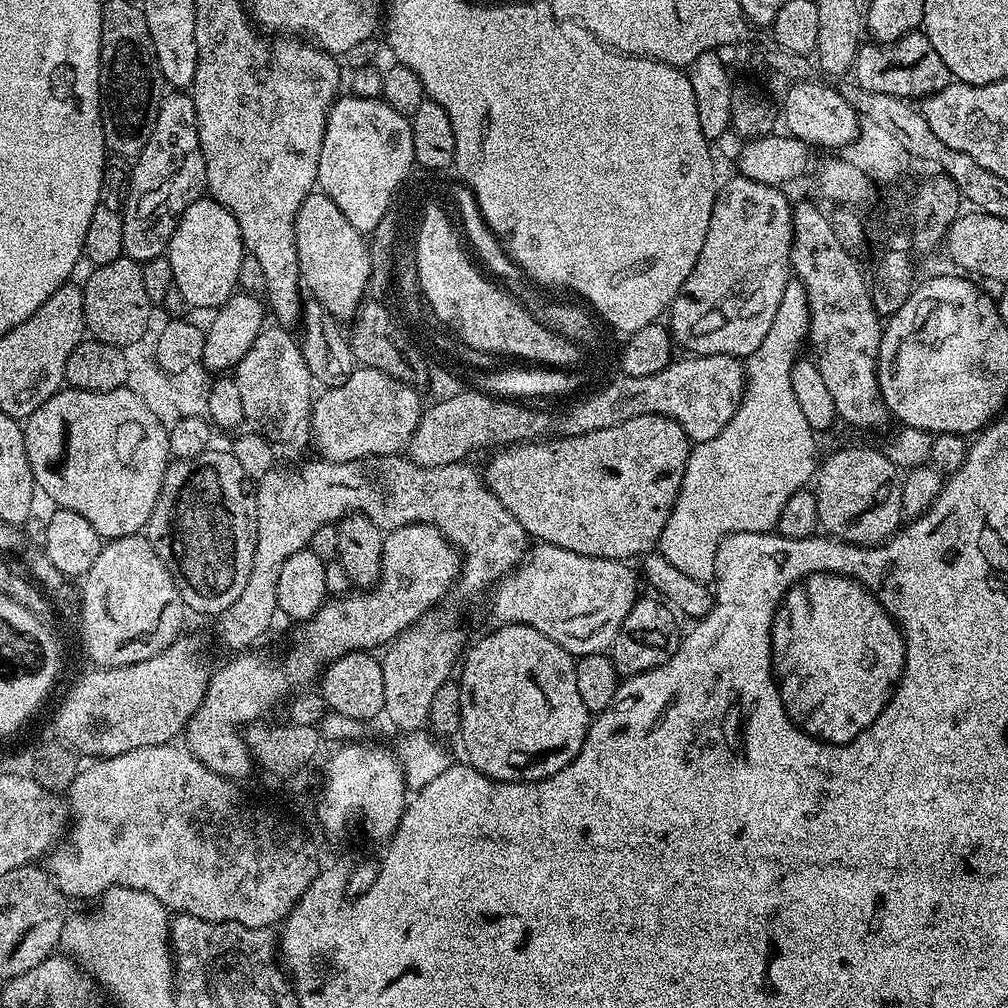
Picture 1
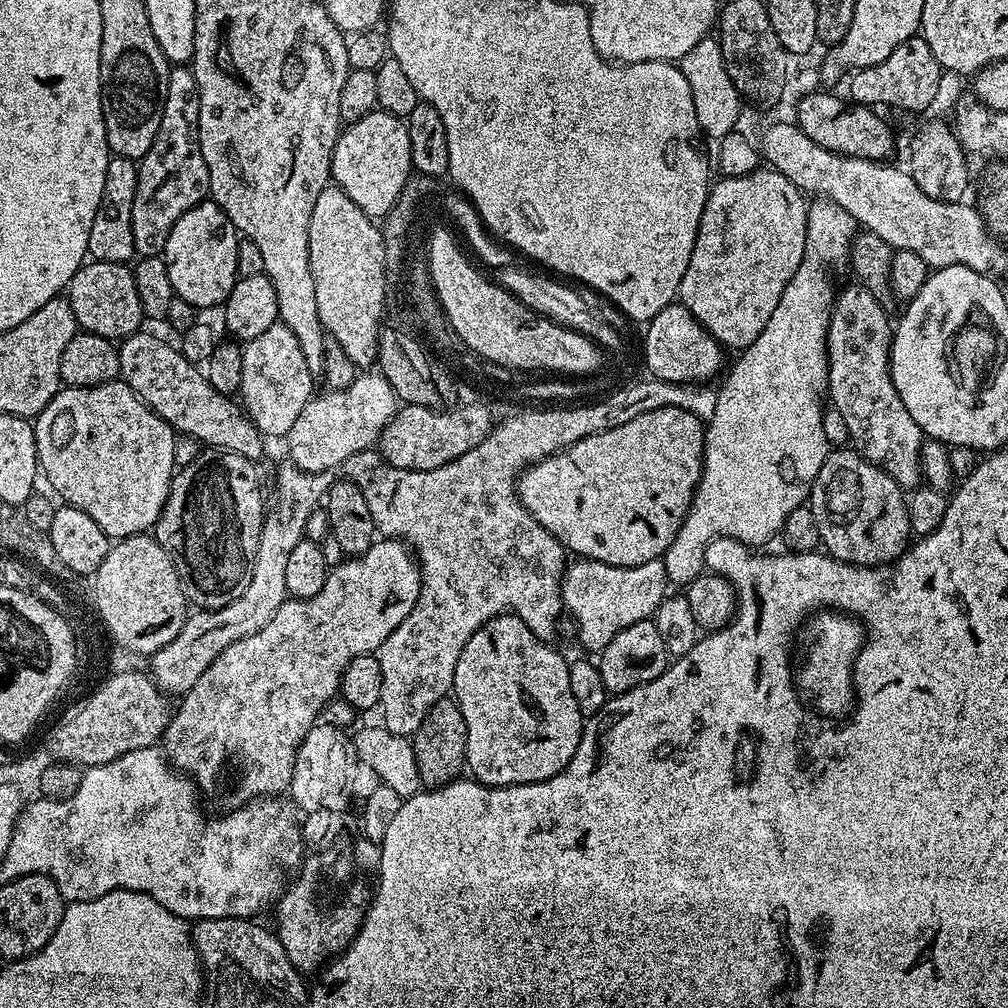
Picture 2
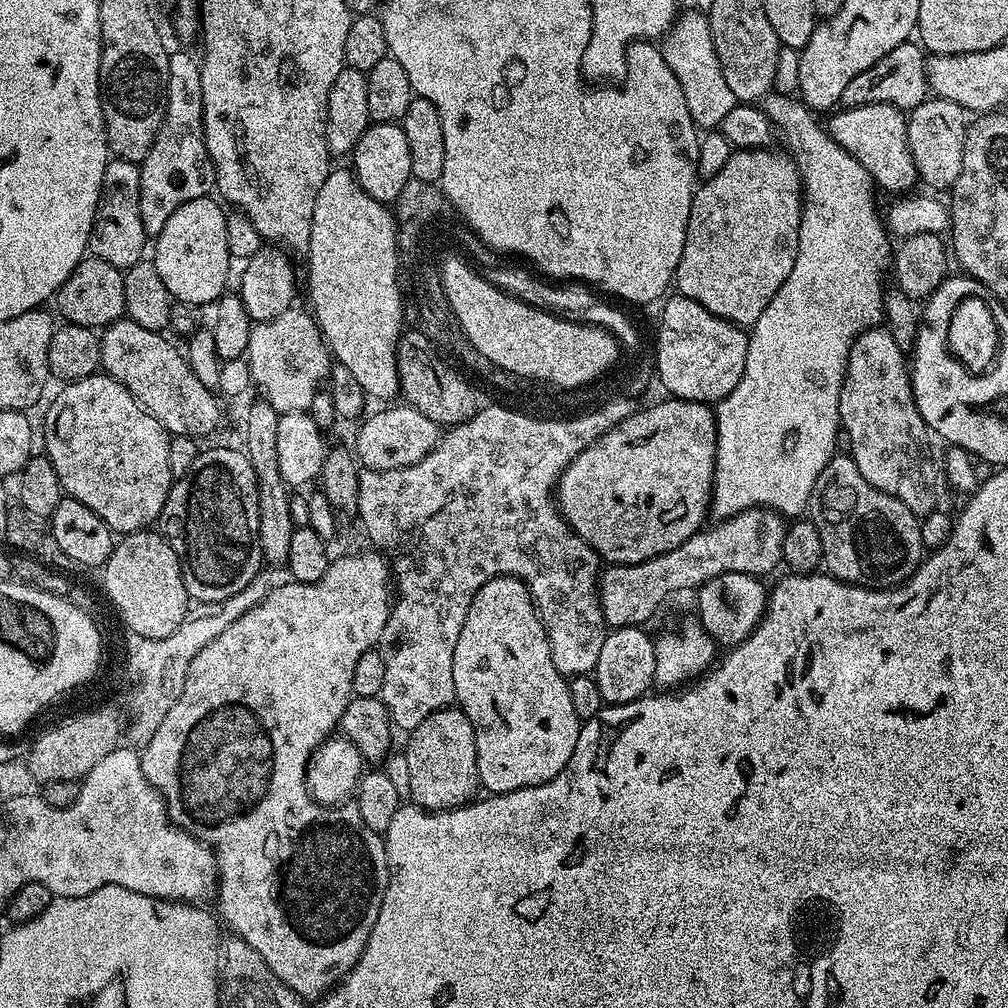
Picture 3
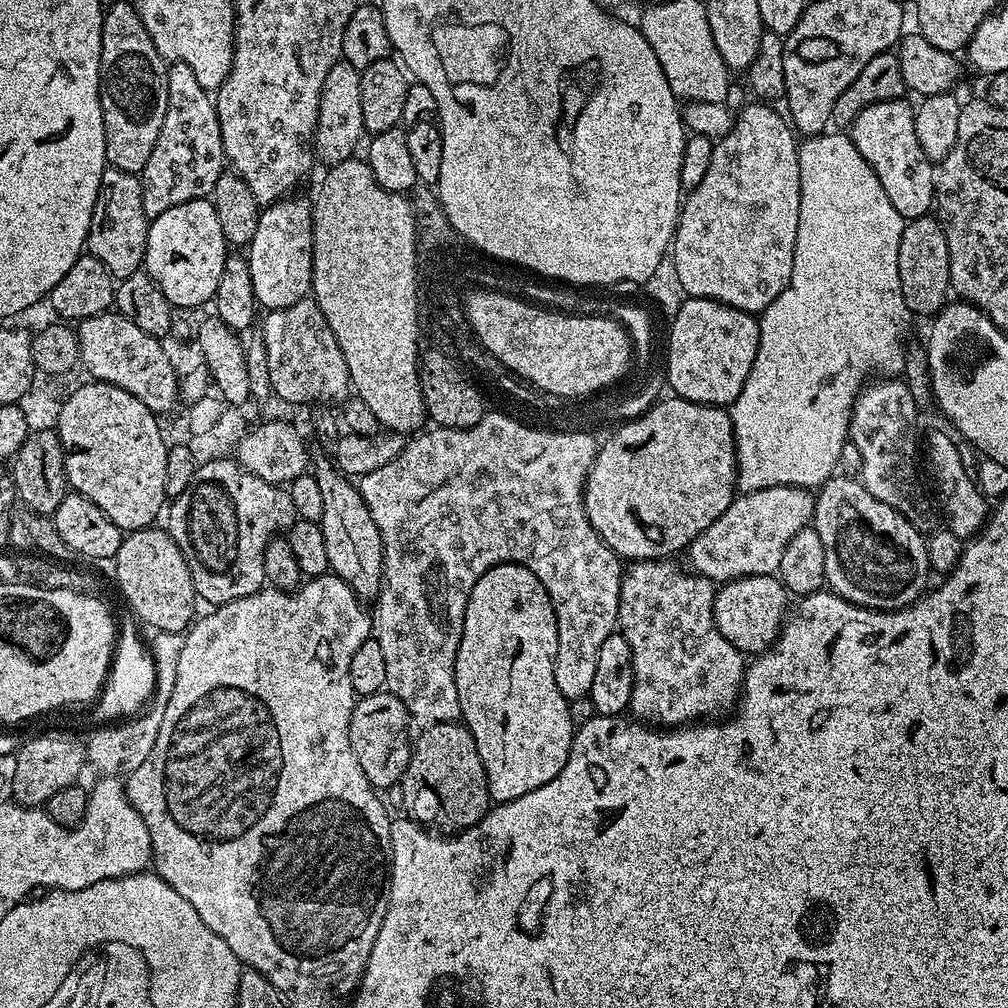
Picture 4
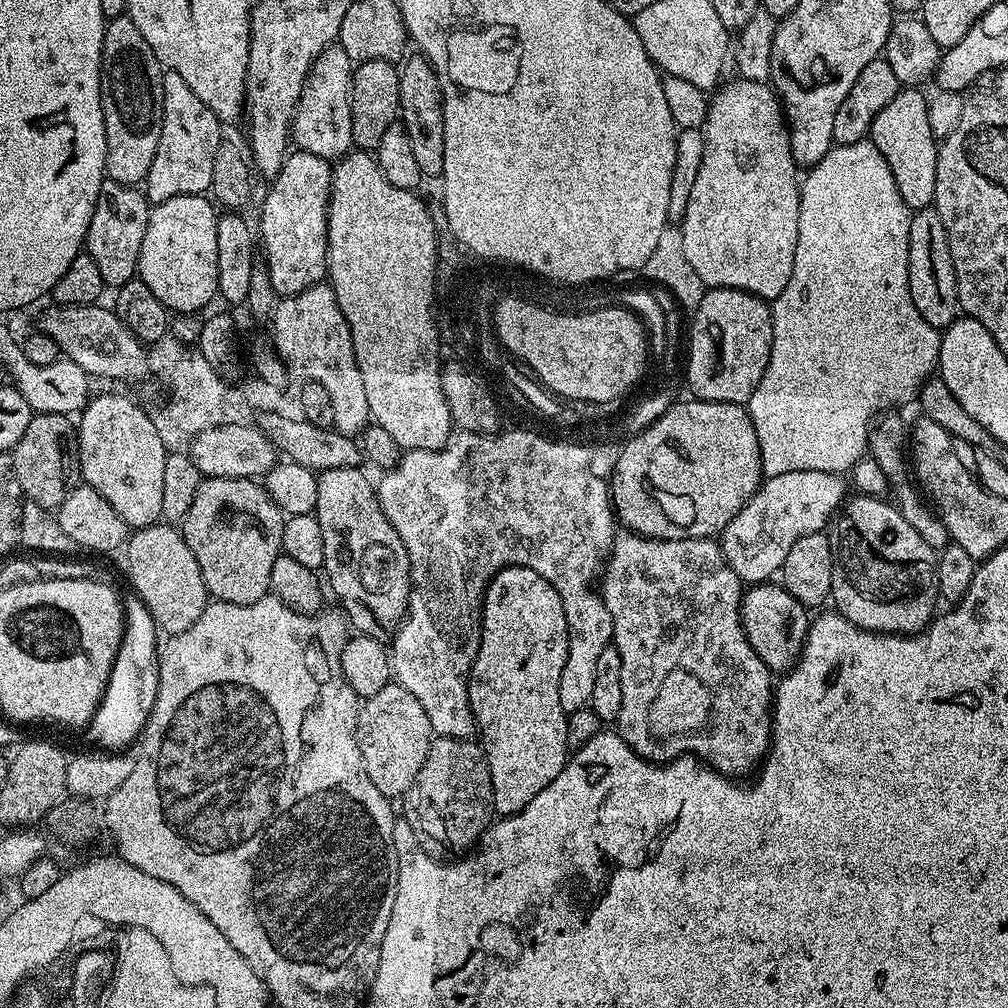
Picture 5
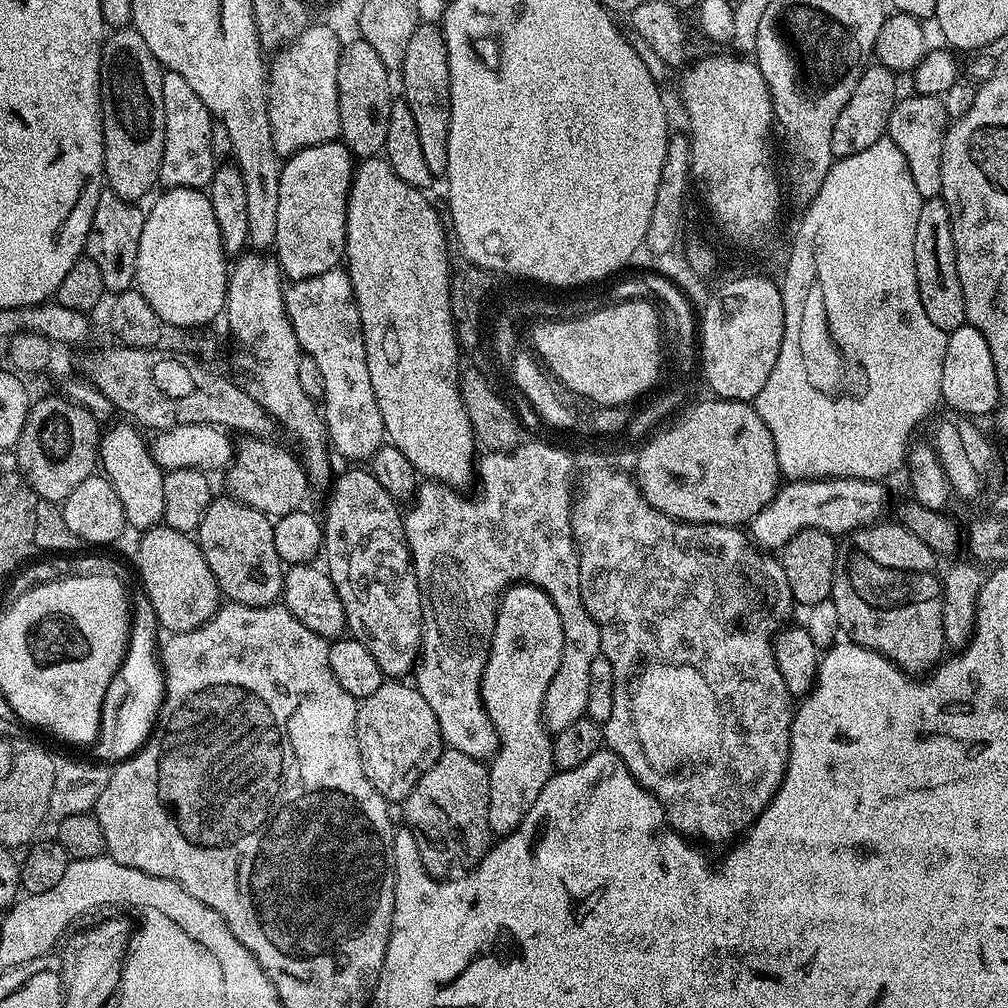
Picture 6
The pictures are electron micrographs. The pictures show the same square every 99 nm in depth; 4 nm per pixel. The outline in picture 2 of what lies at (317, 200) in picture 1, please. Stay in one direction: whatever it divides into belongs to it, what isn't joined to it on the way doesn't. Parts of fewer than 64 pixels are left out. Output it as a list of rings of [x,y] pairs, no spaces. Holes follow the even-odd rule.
[[[329,186],[322,190],[322,194],[318,194],[318,202],[314,202],[314,214],[310,214],[310,274],[314,274],[314,298],[318,301],[318,318],[322,322],[325,333],[334,342],[338,342],[338,346],[342,346],[342,350],[346,350],[347,357],[350,362],[356,364],[357,369],[368,370],[368,368],[377,363],[376,343],[380,341],[381,320],[384,317],[384,262],[383,262],[383,234],[381,225],[377,223],[373,217],[364,213],[358,206],[354,206],[354,202],[350,202],[350,198],[335,186]]]

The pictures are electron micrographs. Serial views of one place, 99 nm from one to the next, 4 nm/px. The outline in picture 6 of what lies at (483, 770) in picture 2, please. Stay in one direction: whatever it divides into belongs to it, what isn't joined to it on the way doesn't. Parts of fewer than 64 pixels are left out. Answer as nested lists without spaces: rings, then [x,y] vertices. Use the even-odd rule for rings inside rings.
[[[521,582],[513,584],[512,587],[505,590],[504,595],[500,598],[500,606],[496,610],[496,625],[494,626],[494,634],[492,635],[492,646],[488,650],[486,670],[480,679],[480,697],[484,702],[484,709],[486,710],[486,714],[490,714],[490,718],[494,722],[496,733],[500,739],[500,748],[496,751],[495,756],[491,757],[488,769],[488,785],[490,786],[490,814],[488,815],[488,821],[493,833],[497,837],[509,836],[520,825],[522,818],[526,818],[526,814],[530,814],[530,806],[534,806],[534,802],[538,802],[538,794],[542,794],[542,790],[546,786],[548,779],[554,775],[554,765],[552,763],[552,741],[554,736],[553,733],[548,731],[548,726],[544,722],[544,699],[546,698],[546,690],[550,686],[550,682],[562,662],[563,653],[564,627],[562,626],[562,618],[558,618],[558,610],[550,597],[536,584]]]

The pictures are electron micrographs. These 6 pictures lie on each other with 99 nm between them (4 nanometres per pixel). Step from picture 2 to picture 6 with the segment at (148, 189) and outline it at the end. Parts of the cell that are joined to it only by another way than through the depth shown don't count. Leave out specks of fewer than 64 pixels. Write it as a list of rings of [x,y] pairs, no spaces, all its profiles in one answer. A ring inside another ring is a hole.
[[[165,71],[162,78],[162,110],[164,111],[164,153],[159,183],[165,189],[207,189],[218,167],[218,158],[210,146],[213,118],[202,106],[202,98],[186,83],[182,74]]]

